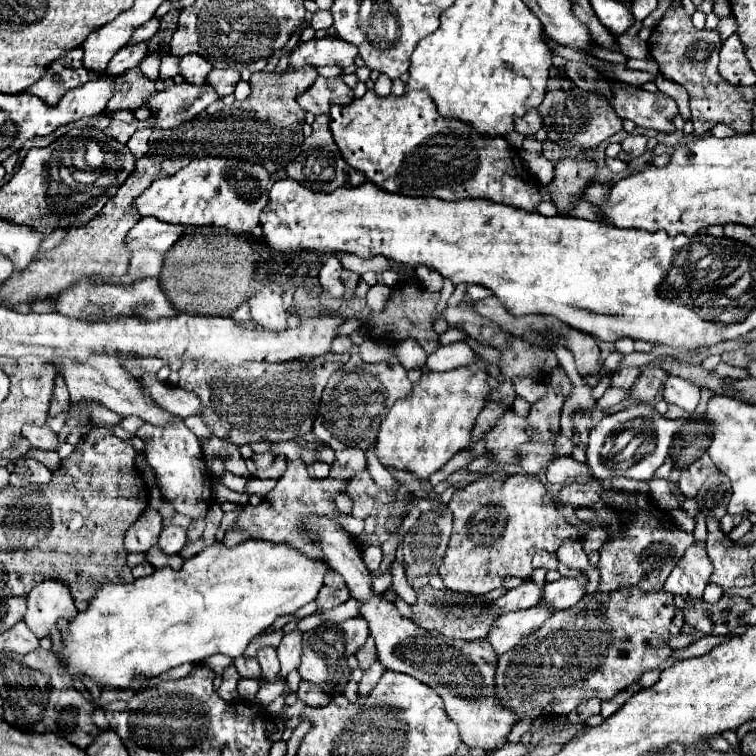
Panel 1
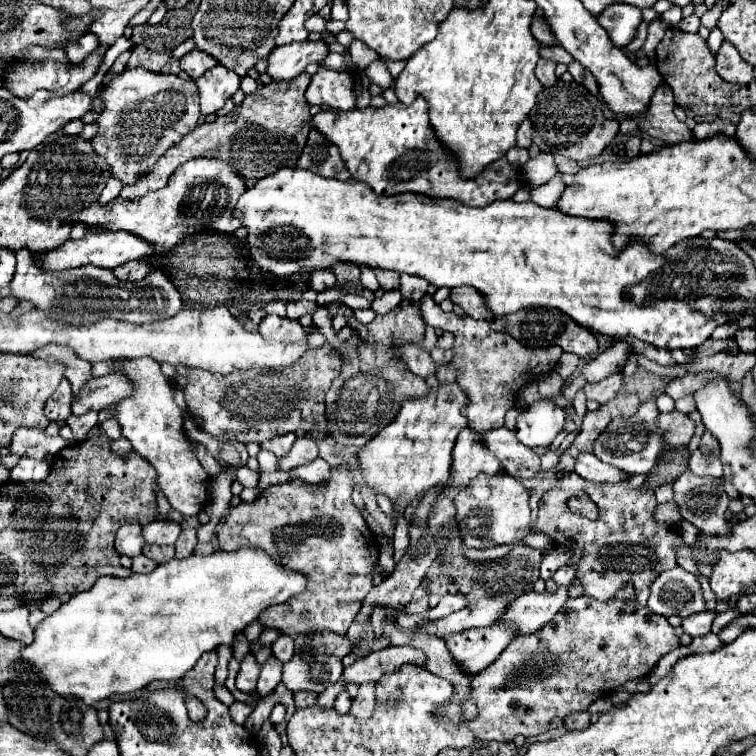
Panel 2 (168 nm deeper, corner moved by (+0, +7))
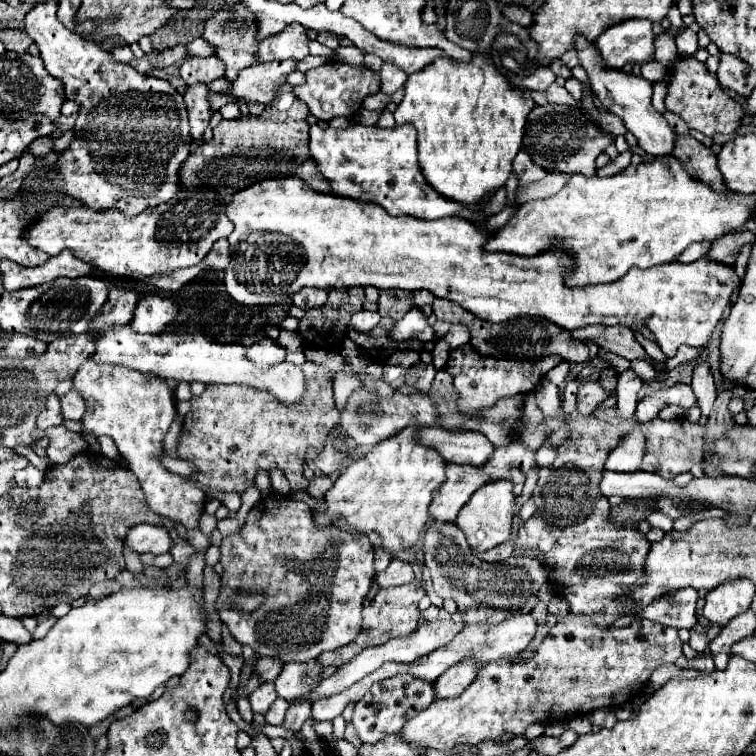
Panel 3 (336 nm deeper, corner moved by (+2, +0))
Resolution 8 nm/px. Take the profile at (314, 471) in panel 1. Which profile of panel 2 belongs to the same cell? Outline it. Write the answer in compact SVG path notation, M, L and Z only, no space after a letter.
M317 458L309 464L303 464L299 468L293 468L291 472L287 472L287 478L301 478L301 480L307 480L307 482L313 482L313 484L319 484L319 482L327 482L331 478L331 466Z

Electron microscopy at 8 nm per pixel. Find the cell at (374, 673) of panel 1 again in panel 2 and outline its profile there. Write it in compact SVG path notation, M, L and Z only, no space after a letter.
M363 684L363 686L359 686L359 696L353 700L349 714L371 718L373 712L375 712L375 686Z

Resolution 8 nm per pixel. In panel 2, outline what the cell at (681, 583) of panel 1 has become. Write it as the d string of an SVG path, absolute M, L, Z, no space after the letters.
M681 566L663 572L651 584L649 610L665 618L687 618L697 612L705 612L705 600L699 580Z

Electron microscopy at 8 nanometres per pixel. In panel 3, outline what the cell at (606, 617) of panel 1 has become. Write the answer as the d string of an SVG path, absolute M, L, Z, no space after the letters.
M567 613L565 617L557 617L557 623L551 627L545 641L539 645L533 657L523 659L521 655L509 659L497 659L483 667L477 679L453 699L435 699L425 711L417 713L413 719L405 723L399 731L407 743L415 747L431 747L431 749L451 749L459 743L479 745L481 741L503 743L503 737L509 733L513 737L525 737L527 729L533 723L551 723L551 721L567 721L577 713L589 713L599 707L617 707L639 695L651 671L663 663L675 663L681 657L681 639L677 629L665 627L643 617L637 617L627 627L597 627L593 617L583 613Z

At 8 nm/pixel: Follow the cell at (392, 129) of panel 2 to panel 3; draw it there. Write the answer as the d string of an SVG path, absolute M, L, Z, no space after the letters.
M361 123L349 125L347 129L323 129L319 125L311 125L309 151L311 157L317 161L321 173L327 175L327 179L331 181L331 193L349 199L379 203L389 215L441 219L451 217L461 209L483 211L493 197L491 193L483 203L475 203L475 207L469 207L439 195L425 181L425 175L421 175L421 167L417 161L417 131L409 123L393 129L383 129L375 125L367 127Z

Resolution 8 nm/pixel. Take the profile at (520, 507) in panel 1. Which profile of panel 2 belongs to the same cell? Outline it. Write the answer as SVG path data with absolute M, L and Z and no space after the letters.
M479 474L457 498L457 522L461 528L463 544L471 548L489 548L499 544L515 544L531 528L529 494L521 482L509 474Z

